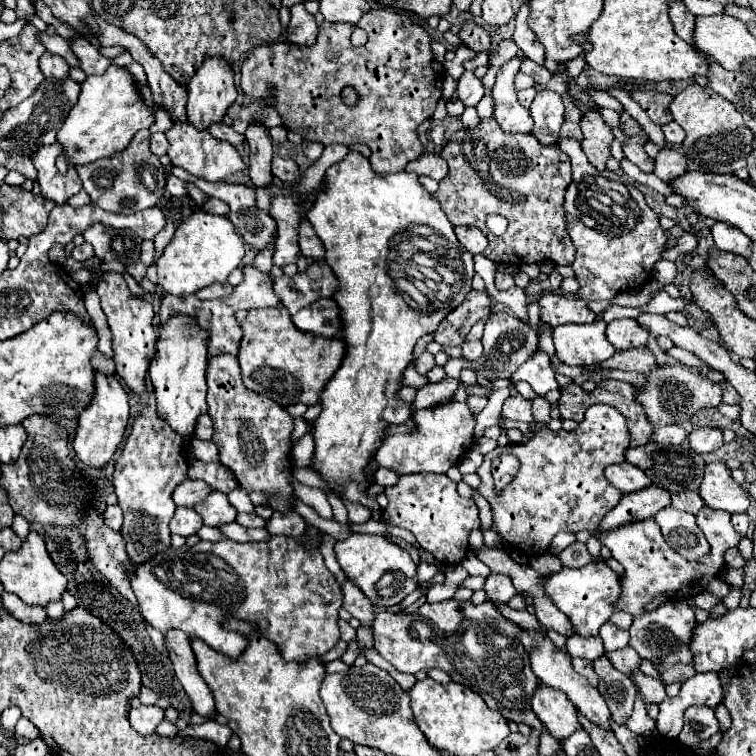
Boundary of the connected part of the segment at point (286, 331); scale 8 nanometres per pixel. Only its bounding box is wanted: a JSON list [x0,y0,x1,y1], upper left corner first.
[238,307,346,407]

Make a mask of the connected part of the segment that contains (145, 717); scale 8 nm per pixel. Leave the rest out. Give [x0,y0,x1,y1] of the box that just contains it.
[130,705,164,735]

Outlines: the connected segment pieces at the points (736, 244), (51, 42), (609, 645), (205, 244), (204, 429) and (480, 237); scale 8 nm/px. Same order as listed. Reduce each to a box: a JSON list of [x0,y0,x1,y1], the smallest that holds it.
[[712,223,750,257],[40,33,80,67],[600,623,630,653],[158,211,244,297],[196,415,214,441],[454,227,488,255]]

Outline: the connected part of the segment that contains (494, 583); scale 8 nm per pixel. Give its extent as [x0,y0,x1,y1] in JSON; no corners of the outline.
[484,573,518,603]

